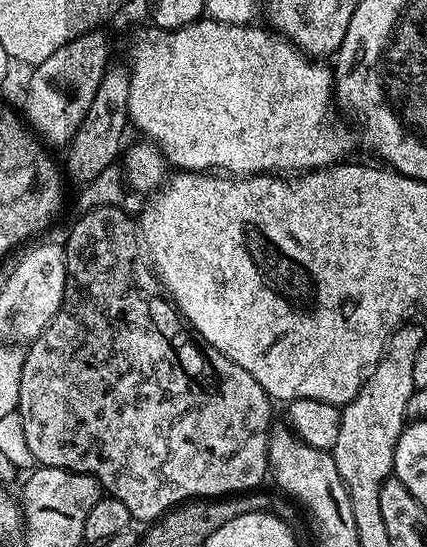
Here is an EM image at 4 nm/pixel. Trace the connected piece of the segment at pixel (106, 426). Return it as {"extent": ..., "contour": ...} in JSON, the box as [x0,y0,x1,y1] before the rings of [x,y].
{"extent":[18,204,271,522],"contour":[[[117,204],[102,205],[83,211],[75,224],[69,225],[70,237],[66,249],[66,285],[64,298],[52,322],[26,348],[24,370],[20,374],[20,398],[18,410],[24,418],[24,435],[35,465],[44,468],[63,468],[69,472],[79,472],[97,480],[103,493],[114,496],[124,506],[135,521],[153,522],[171,508],[187,503],[195,498],[226,498],[231,494],[245,494],[257,489],[262,479],[267,479],[270,466],[270,404],[271,397],[244,370],[236,366],[232,358],[224,358],[216,346],[204,342],[204,338],[182,317],[181,312],[168,299],[140,239],[139,225]]]}

